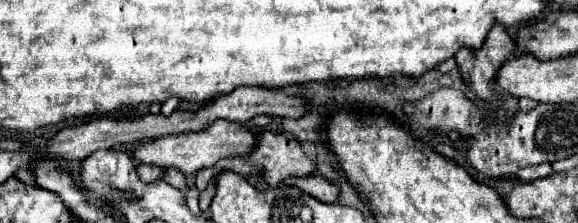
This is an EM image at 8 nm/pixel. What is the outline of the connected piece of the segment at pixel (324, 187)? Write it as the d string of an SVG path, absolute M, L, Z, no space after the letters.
M309 175L309 177L303 177L303 179L291 177L291 179L285 179L285 181L283 181L283 185L293 185L293 187L299 187L299 183L301 183L301 189L303 189L305 193L309 193L309 195L313 195L313 197L317 197L319 201L325 201L325 203L337 201L339 191L341 191L339 185L327 181L327 179L319 177L319 175Z

